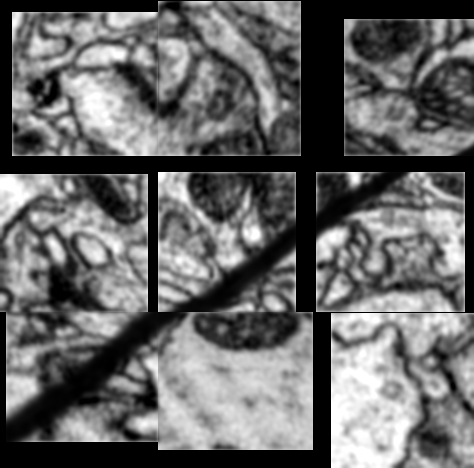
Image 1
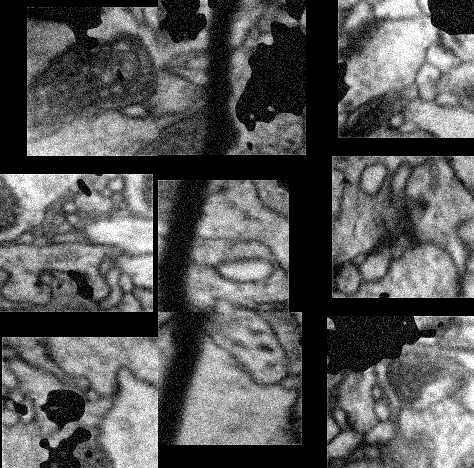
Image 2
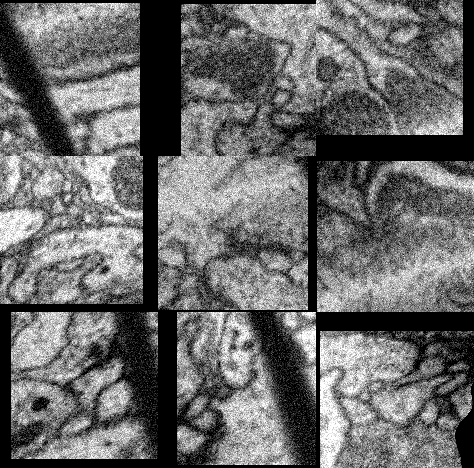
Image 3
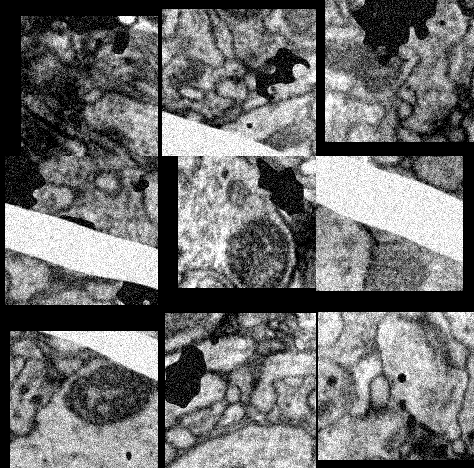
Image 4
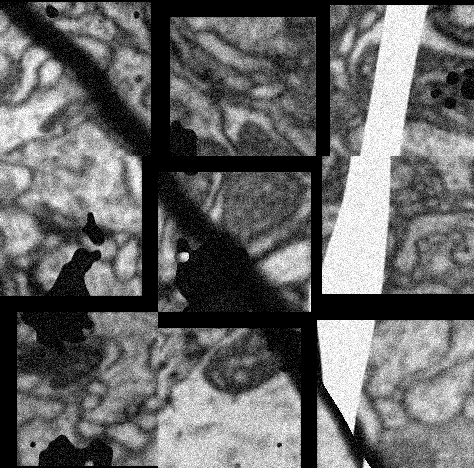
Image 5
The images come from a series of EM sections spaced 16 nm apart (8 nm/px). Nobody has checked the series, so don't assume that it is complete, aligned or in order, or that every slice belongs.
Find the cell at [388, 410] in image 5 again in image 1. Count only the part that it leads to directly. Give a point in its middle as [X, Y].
[433, 386]

